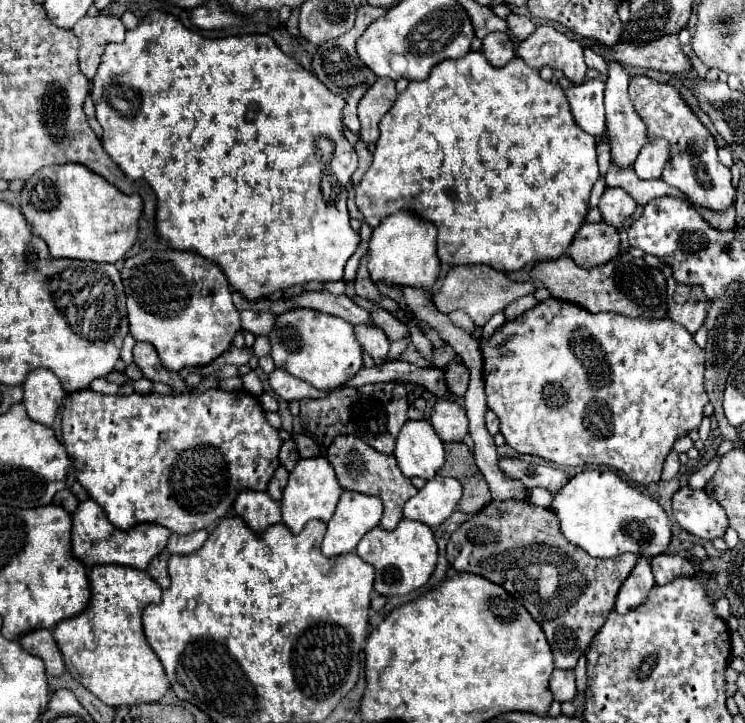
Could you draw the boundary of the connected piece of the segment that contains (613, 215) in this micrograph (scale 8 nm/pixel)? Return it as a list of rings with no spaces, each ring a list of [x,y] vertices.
[[[608,187],[598,205],[604,221],[616,229],[620,229],[622,223],[628,217],[632,217],[636,207],[638,207],[636,201],[624,189],[618,189],[618,187]]]

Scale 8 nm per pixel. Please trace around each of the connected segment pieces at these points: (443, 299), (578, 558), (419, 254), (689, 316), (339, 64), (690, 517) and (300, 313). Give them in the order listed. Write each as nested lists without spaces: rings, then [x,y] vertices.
[[[456,265],[446,275],[438,295],[434,295],[432,301],[438,307],[438,311],[442,311],[442,313],[452,313],[452,311],[460,309],[460,311],[466,311],[472,317],[474,325],[484,325],[496,311],[504,309],[514,299],[518,299],[522,295],[528,295],[528,293],[534,293],[534,291],[536,291],[534,283],[530,285],[530,281],[526,281],[526,283],[510,281],[506,277],[506,273],[496,271],[488,265],[466,265],[466,267]]]
[[[492,501],[462,523],[446,545],[446,557],[456,571],[480,575],[516,597],[544,629],[558,669],[576,667],[638,559],[630,553],[596,559],[566,541],[552,509],[510,501]]]
[[[400,211],[386,217],[370,239],[368,271],[374,283],[390,283],[398,287],[418,287],[432,297],[434,283],[440,277],[440,259],[436,255],[436,227],[418,219],[412,211]]]
[[[674,277],[668,279],[668,317],[672,321],[696,333],[706,319],[704,311],[708,311],[708,299],[704,303],[702,285],[684,285]]]
[[[364,5],[364,7],[358,7],[358,19],[356,19],[356,25],[352,31],[348,31],[346,35],[338,37],[338,39],[330,39],[326,41],[322,47],[318,47],[316,55],[314,55],[314,61],[312,61],[312,69],[314,69],[314,75],[334,93],[342,95],[346,99],[346,107],[342,111],[342,119],[344,119],[344,125],[354,133],[358,135],[360,131],[360,121],[358,121],[358,115],[356,115],[356,107],[360,103],[360,99],[364,97],[364,93],[372,87],[372,83],[376,81],[376,75],[358,59],[356,55],[356,39],[358,35],[362,35],[362,31],[366,29],[366,25],[370,25],[374,19],[382,17],[386,13],[384,7],[372,7],[372,5]]]
[[[680,487],[672,497],[672,513],[682,529],[706,541],[724,537],[728,529],[726,511],[704,489]]]
[[[302,307],[286,311],[278,315],[274,331],[268,339],[272,343],[270,355],[276,367],[282,367],[290,375],[322,391],[348,383],[362,369],[362,347],[354,335],[354,325],[328,313]]]

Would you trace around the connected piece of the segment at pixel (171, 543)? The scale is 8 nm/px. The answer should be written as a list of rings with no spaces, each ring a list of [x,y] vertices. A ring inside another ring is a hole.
[[[194,531],[190,535],[178,535],[178,533],[172,533],[170,539],[168,539],[168,545],[166,549],[172,553],[172,555],[188,555],[188,553],[194,553],[198,547],[202,547],[202,543],[206,541],[208,537],[208,531]]]

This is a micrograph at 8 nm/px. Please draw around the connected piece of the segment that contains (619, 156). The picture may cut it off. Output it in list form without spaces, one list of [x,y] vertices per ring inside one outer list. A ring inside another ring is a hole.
[[[610,63],[608,81],[606,81],[606,89],[604,89],[604,107],[606,107],[606,125],[608,125],[612,163],[620,169],[630,167],[634,163],[634,159],[638,157],[640,149],[648,141],[646,139],[646,123],[640,119],[640,115],[636,113],[636,109],[628,97],[628,83],[630,83],[628,73],[618,63]]]

